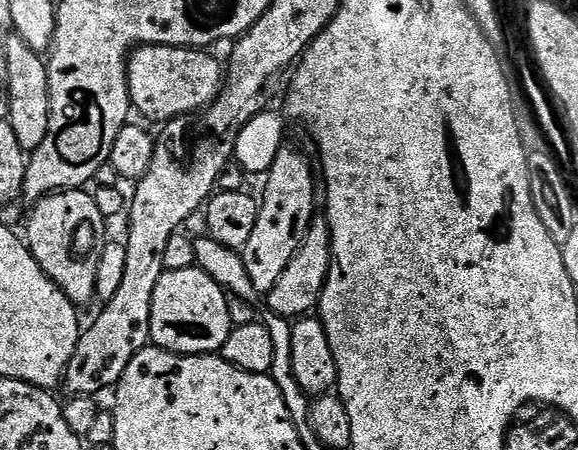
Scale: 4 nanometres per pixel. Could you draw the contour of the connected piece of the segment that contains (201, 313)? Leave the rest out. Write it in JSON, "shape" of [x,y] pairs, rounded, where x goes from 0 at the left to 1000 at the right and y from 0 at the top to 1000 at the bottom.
{"shape":[[[348,596],[280,607],[277,627],[270,627],[270,653],[263,653],[260,718],[260,753],[272,771],[311,791],[377,787],[394,760],[400,727],[393,651]]]}

